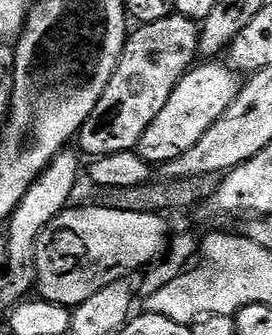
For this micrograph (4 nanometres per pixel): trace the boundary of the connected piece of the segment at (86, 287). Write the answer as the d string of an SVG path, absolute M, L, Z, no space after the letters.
M107 206L107 208L74 207L67 207L65 212L52 218L52 222L42 231L38 239L41 299L51 300L53 304L80 305L110 283L125 281L134 271L137 273L153 265L157 261L154 259L158 255L159 259L167 251L168 235L166 236L166 224L162 221L165 219L161 215L128 213L113 206Z

